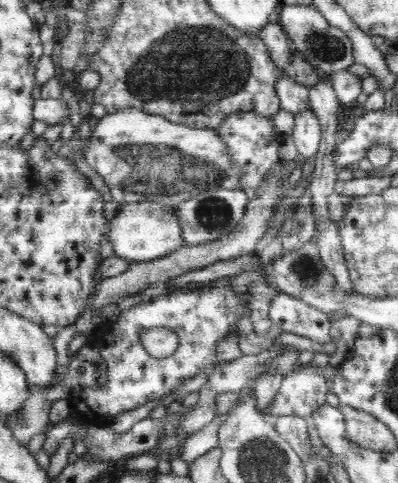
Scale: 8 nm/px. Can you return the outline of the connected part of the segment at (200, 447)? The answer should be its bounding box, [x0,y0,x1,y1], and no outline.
[180,412,231,466]

